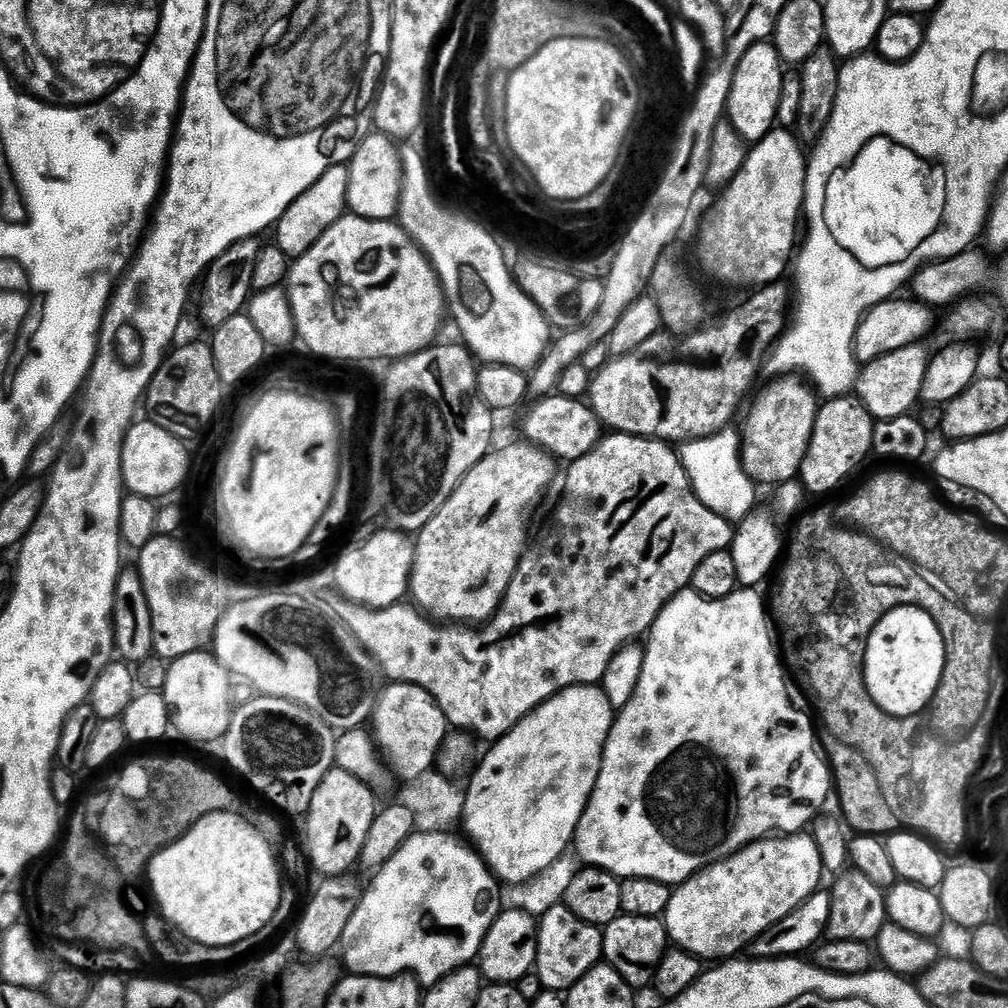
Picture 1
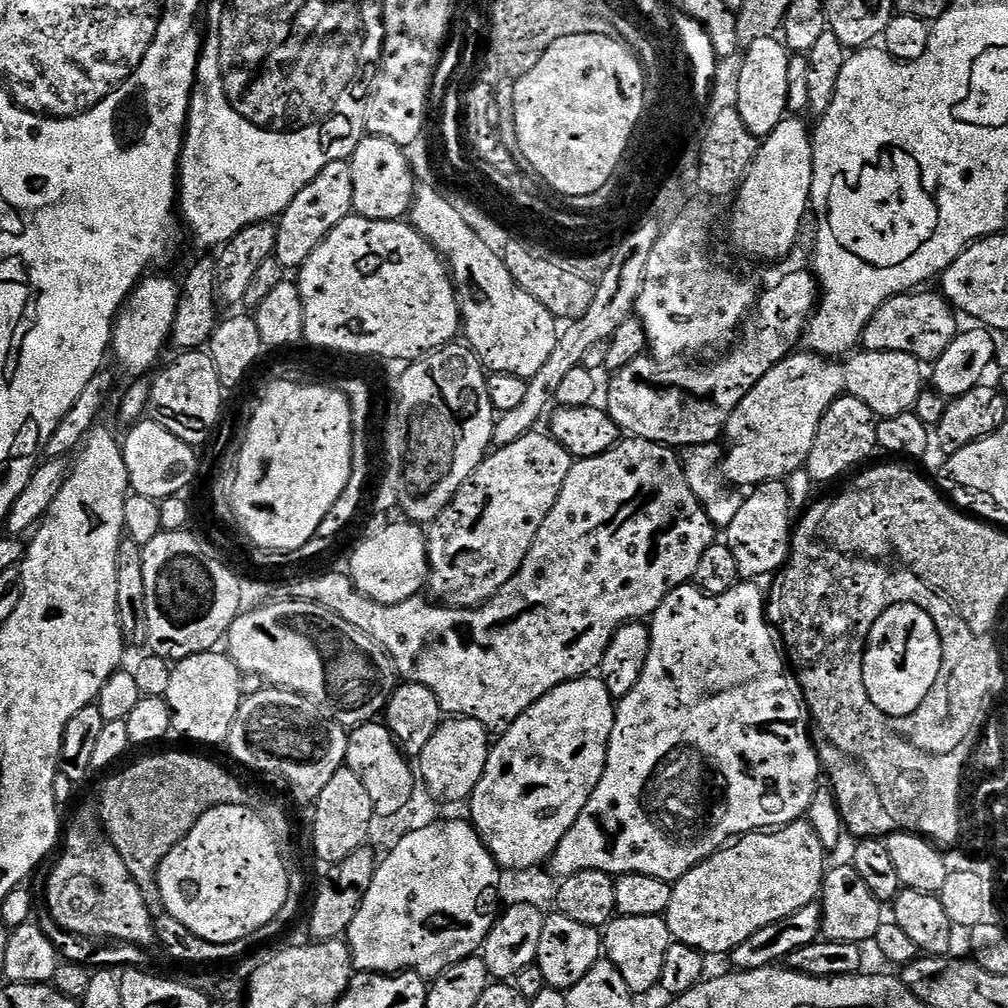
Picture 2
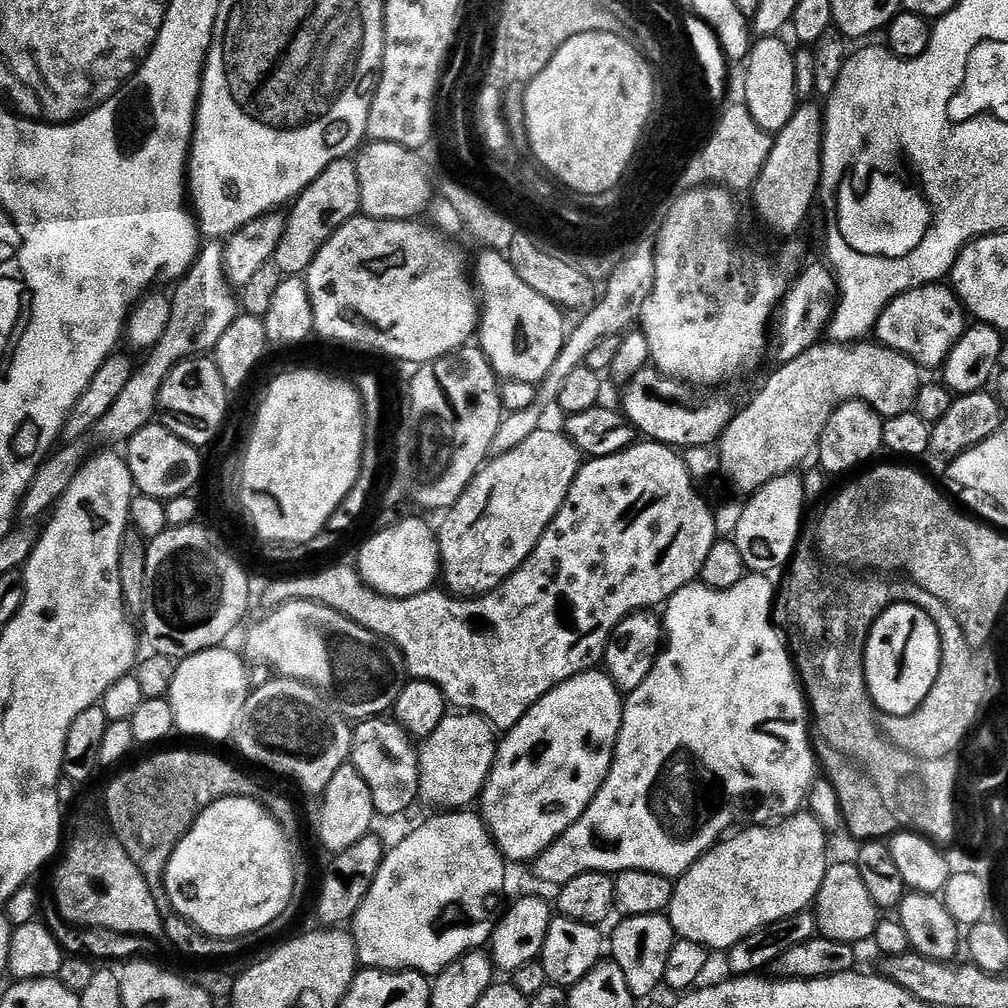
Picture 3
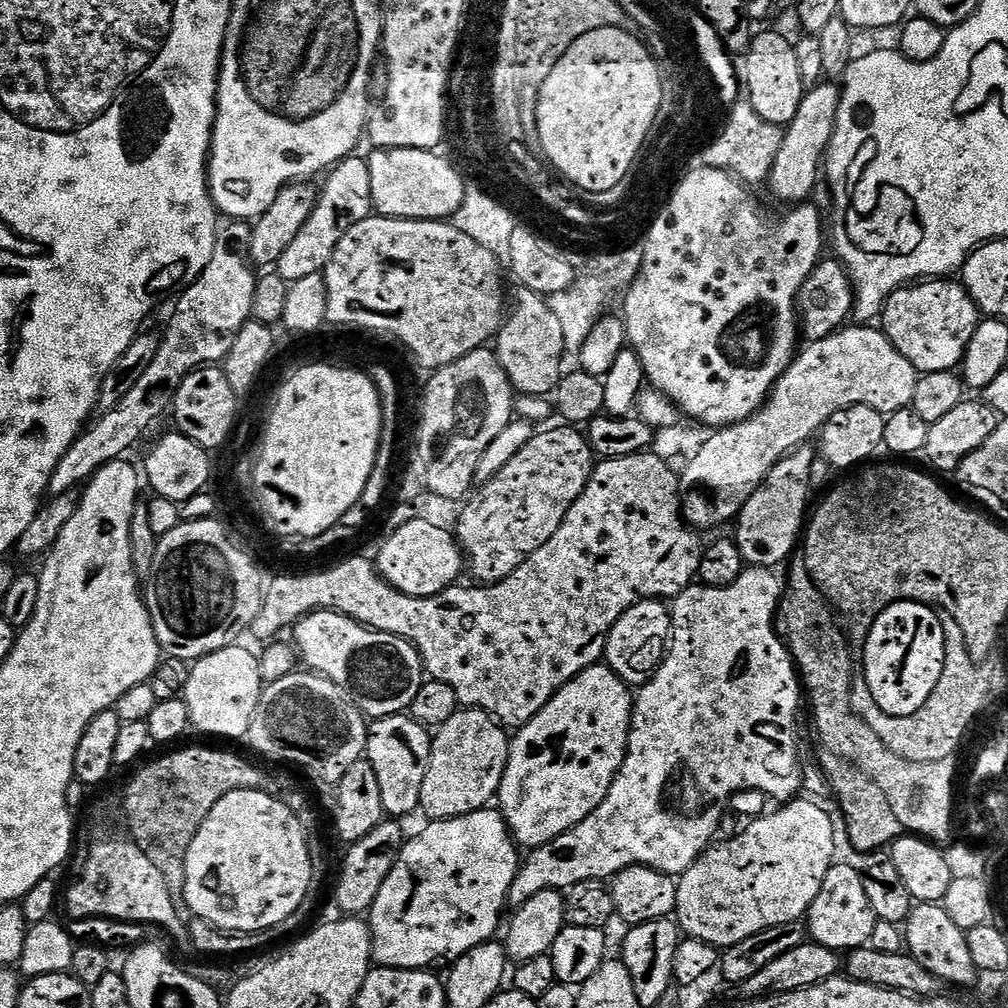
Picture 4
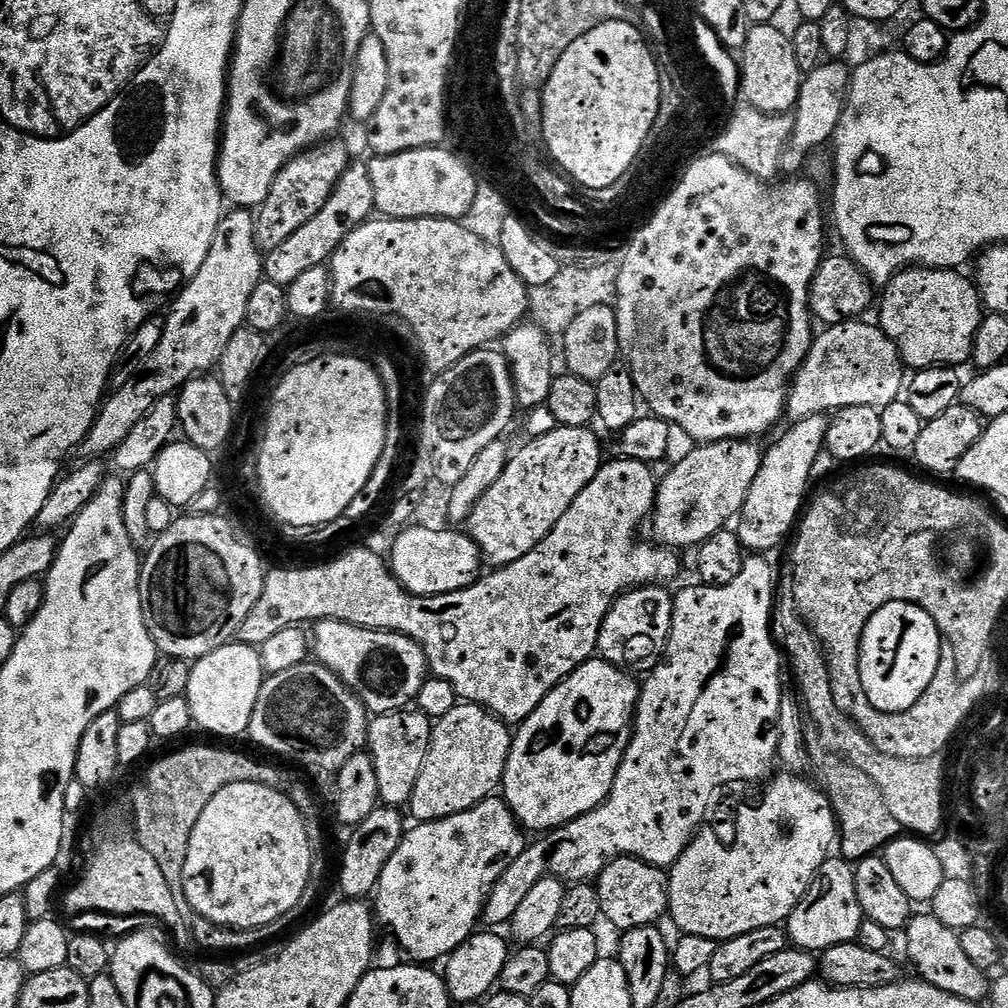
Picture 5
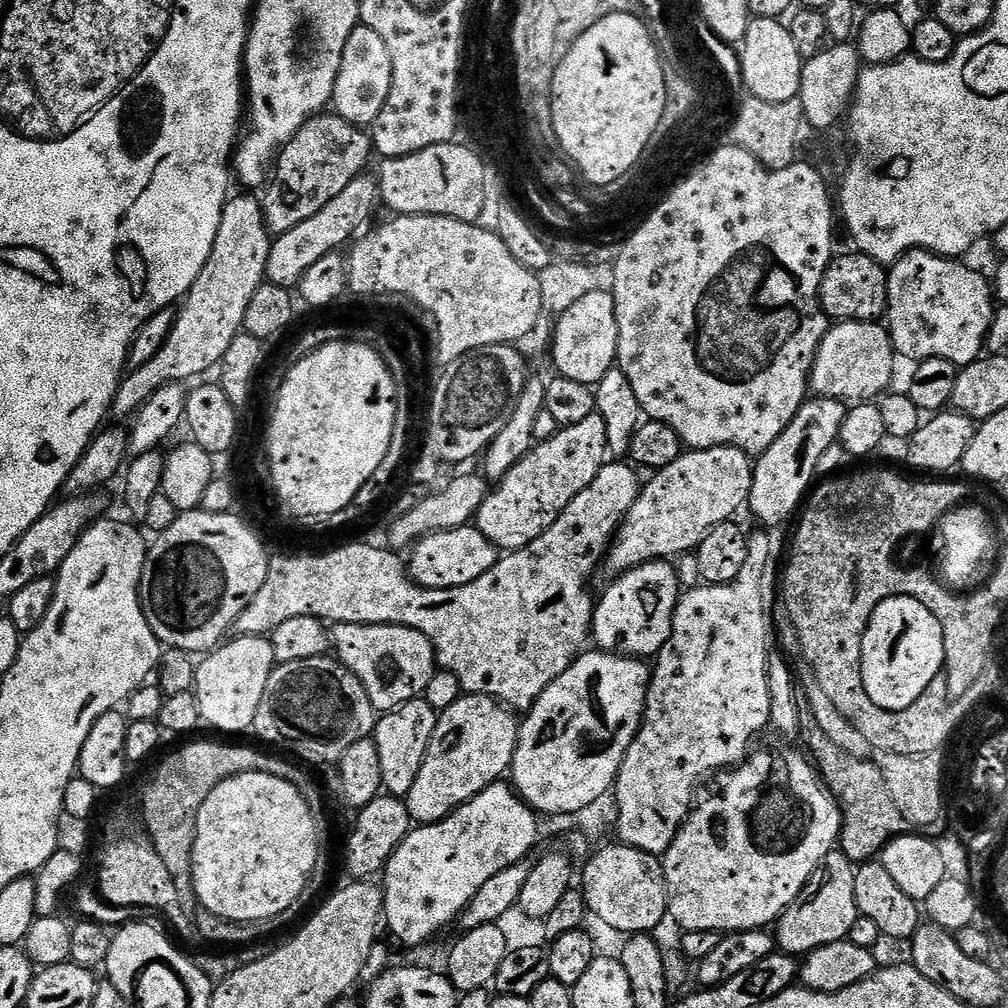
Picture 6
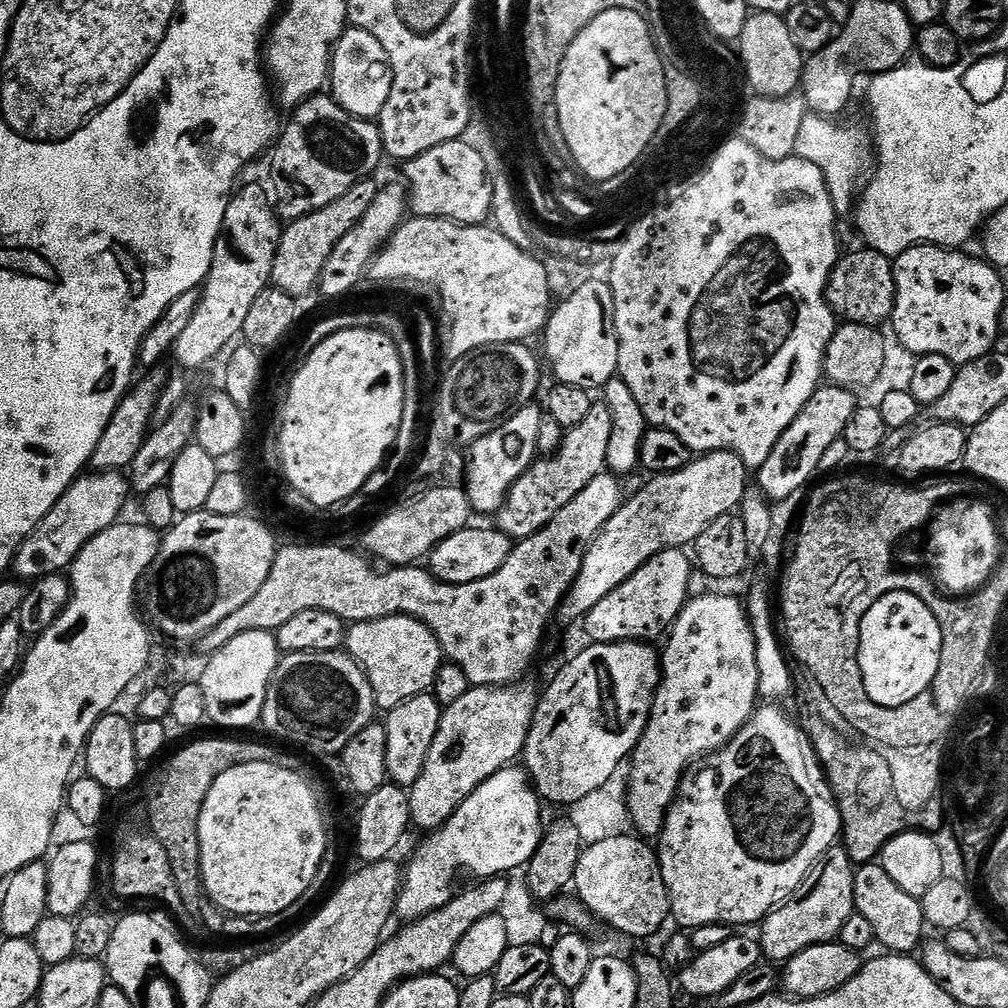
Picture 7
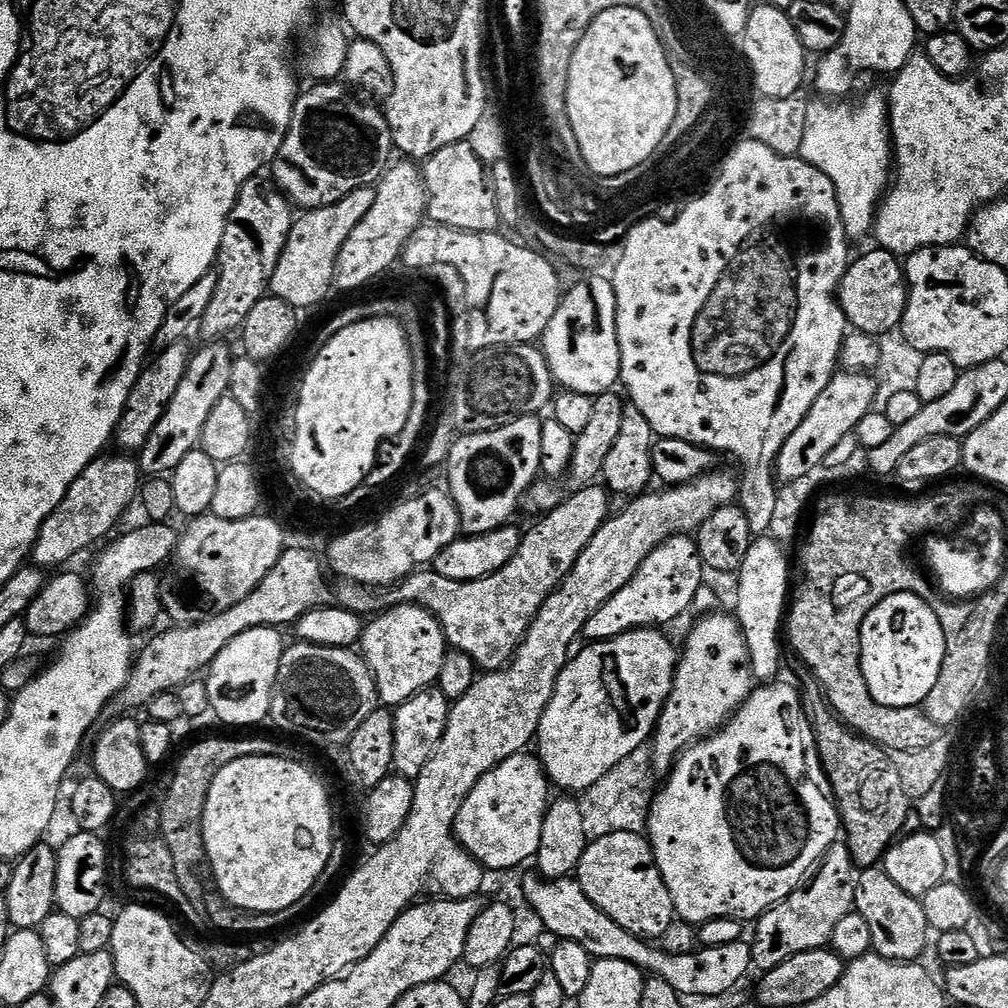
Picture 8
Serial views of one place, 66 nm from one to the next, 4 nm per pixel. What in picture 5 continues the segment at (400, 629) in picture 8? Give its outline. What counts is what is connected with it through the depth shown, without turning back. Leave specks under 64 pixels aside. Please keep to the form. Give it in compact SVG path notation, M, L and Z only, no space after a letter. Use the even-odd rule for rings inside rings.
M322 620L315 628L315 659L356 693L369 713L385 716L387 712L407 709L422 690L425 680L429 679L424 649L409 636L380 632L377 628L359 628L344 620Z

